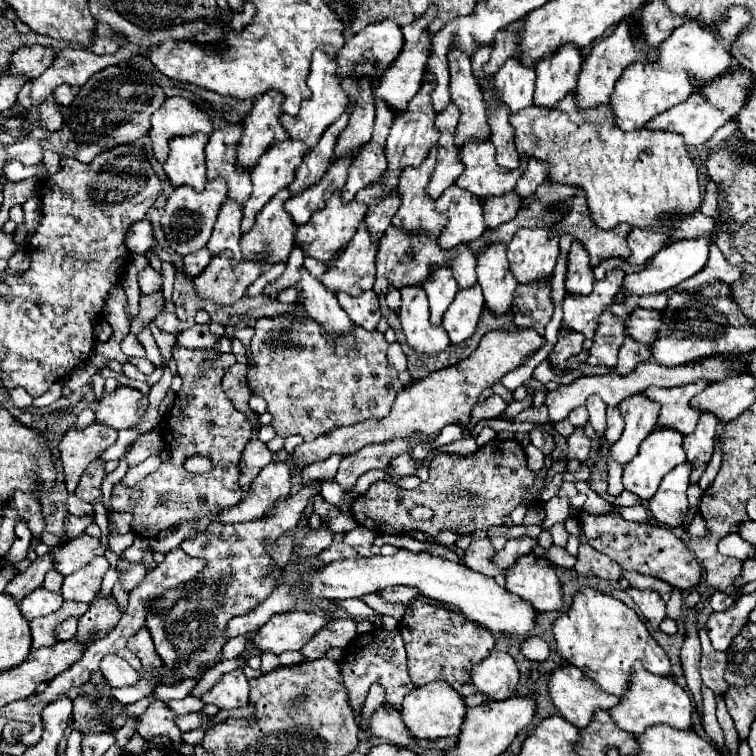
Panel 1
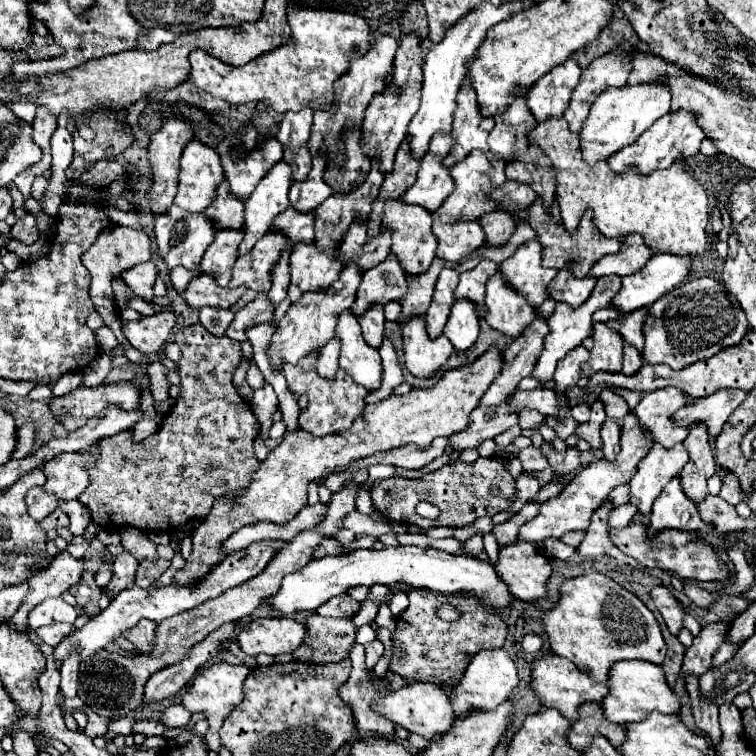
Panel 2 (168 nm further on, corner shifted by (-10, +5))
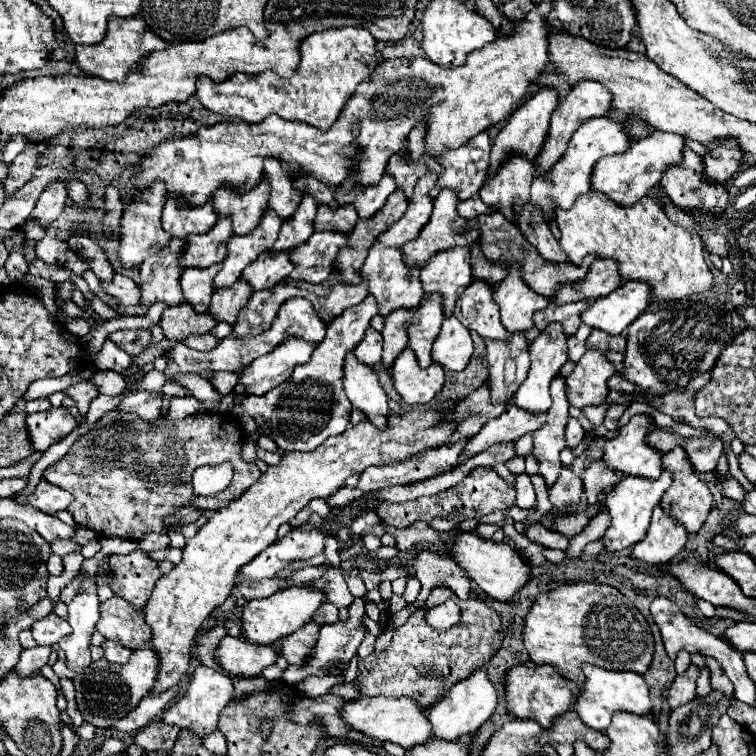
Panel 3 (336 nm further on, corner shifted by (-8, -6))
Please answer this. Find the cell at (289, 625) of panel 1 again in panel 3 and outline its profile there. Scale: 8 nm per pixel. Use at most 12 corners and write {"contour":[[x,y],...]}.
{"contour":[[226,635],[214,653],[232,677],[258,677],[276,663],[274,647]]}

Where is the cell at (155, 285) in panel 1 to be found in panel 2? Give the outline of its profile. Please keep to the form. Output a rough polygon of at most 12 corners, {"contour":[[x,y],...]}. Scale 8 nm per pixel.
{"contour":[[154,262],[122,272],[128,288],[146,302],[154,298]]}

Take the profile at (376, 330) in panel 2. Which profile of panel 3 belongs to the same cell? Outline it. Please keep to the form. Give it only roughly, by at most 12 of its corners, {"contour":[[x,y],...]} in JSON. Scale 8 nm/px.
{"contour":[[372,327],[354,347],[354,357],[374,367],[382,357],[382,335]]}

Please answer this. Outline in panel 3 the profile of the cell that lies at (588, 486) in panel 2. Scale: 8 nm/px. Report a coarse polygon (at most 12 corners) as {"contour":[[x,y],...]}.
{"contour":[[590,507],[558,517],[556,531],[574,537],[588,525]]}

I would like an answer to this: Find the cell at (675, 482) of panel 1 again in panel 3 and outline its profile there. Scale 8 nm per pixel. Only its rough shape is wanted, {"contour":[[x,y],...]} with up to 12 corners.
{"contour":[[658,505],[630,557],[666,565],[688,541]]}

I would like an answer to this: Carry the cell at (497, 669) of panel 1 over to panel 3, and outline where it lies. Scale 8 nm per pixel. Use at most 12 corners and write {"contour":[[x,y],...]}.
{"contour":[[486,669],[426,709],[430,737],[456,741],[494,713]]}

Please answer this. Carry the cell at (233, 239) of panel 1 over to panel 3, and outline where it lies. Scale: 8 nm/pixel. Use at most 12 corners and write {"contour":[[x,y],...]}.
{"contour":[[220,263],[206,271],[182,271],[184,303],[196,313],[210,305],[210,281]]}

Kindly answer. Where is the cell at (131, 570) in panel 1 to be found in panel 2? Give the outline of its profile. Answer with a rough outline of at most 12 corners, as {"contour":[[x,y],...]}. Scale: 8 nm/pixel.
{"contour":[[130,552],[118,554],[112,562],[114,576],[104,594],[114,600],[116,594],[134,586],[138,568]]}

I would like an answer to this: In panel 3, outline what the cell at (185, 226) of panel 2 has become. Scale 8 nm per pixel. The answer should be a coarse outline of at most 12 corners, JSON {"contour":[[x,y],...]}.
{"contour":[[184,239],[140,267],[140,305],[182,301]]}

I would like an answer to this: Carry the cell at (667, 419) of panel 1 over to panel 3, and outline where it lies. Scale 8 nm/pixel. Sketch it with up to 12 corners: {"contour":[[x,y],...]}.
{"contour":[[634,415],[600,457],[622,475],[658,479],[662,455],[644,443],[654,421]]}

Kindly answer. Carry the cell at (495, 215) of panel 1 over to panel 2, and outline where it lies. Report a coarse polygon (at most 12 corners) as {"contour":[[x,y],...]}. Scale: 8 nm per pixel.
{"contour":[[494,210],[480,218],[486,242],[502,246],[516,228],[514,214]]}

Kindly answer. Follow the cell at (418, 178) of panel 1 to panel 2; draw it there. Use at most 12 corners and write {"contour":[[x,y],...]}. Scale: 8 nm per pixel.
{"contour":[[390,198],[382,226],[406,274],[430,268],[438,248],[432,212]]}

